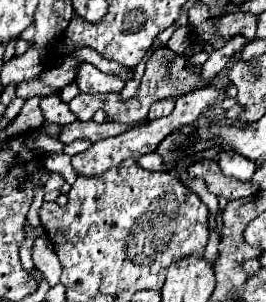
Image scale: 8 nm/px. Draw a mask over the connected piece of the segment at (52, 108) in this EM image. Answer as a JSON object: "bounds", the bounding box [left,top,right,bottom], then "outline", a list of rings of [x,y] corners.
{"bounds":[39,95,75,125],"outline":[[[51,95],[51,97],[43,97],[39,103],[45,121],[55,123],[55,125],[67,125],[75,121],[75,115],[69,111],[69,105],[63,103],[59,99],[59,95]]]}

